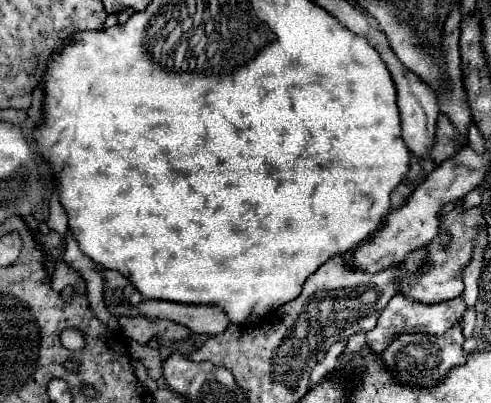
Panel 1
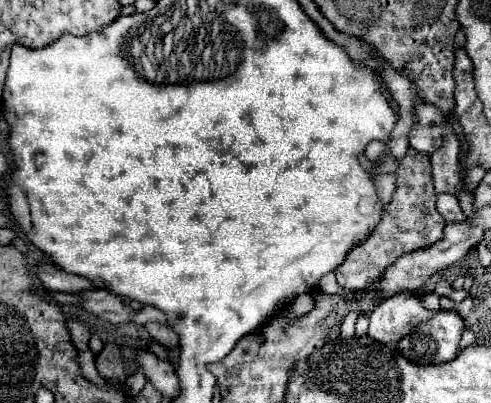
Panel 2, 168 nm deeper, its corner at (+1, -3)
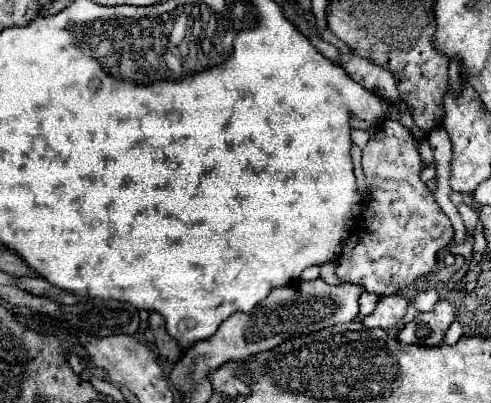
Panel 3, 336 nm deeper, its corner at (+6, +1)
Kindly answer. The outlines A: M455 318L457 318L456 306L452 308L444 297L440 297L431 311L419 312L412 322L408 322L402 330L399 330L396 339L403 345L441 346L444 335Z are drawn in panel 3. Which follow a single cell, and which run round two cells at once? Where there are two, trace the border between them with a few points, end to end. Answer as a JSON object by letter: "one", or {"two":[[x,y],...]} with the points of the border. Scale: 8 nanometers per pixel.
{"A":"one"}

